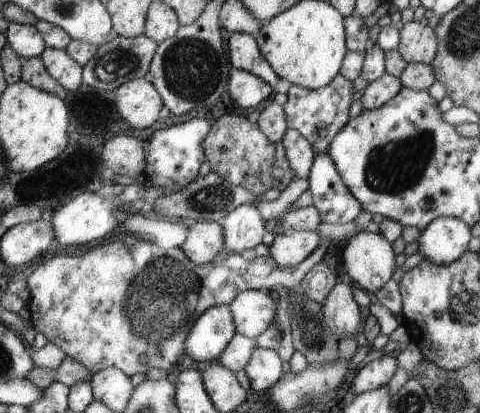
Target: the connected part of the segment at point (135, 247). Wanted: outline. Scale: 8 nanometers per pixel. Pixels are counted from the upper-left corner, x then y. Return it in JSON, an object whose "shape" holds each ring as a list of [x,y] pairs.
{"shape":[[[128,234],[124,240],[114,241],[114,243],[108,243],[108,245],[102,245],[98,249],[92,249],[92,251],[86,251],[84,255],[59,255],[52,257],[52,259],[42,263],[39,267],[36,267],[32,274],[27,279],[27,287],[30,290],[30,298],[25,302],[25,307],[29,311],[30,321],[34,326],[37,333],[43,333],[51,344],[57,345],[68,357],[72,357],[82,363],[88,371],[94,375],[97,371],[104,368],[116,368],[123,371],[127,376],[136,375],[136,373],[145,373],[148,369],[156,367],[156,369],[164,369],[170,373],[172,365],[176,363],[176,359],[182,355],[182,349],[186,343],[187,335],[190,333],[192,325],[194,325],[196,319],[198,319],[204,310],[207,310],[212,306],[229,305],[229,303],[239,293],[246,290],[258,290],[262,289],[278,289],[282,286],[292,290],[298,285],[302,278],[312,269],[313,266],[323,262],[324,255],[328,251],[329,246],[333,240],[325,240],[310,254],[303,262],[300,262],[298,266],[280,267],[272,258],[266,256],[255,257],[254,259],[244,259],[241,254],[230,253],[226,255],[224,251],[220,253],[220,263],[214,265],[214,263],[207,263],[204,265],[192,263],[191,260],[184,255],[184,252],[180,248],[159,248],[156,246],[156,242],[152,243],[144,239],[138,239],[136,234]]]}

